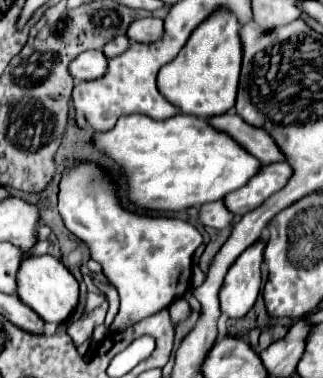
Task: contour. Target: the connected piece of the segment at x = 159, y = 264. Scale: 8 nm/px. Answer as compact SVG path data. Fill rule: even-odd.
M95 164L69 168L59 188L59 212L65 226L87 244L91 258L103 266L105 276L121 296L121 308L111 330L125 330L187 292L191 286L191 258L203 242L189 222L153 218L121 208L115 186Z

